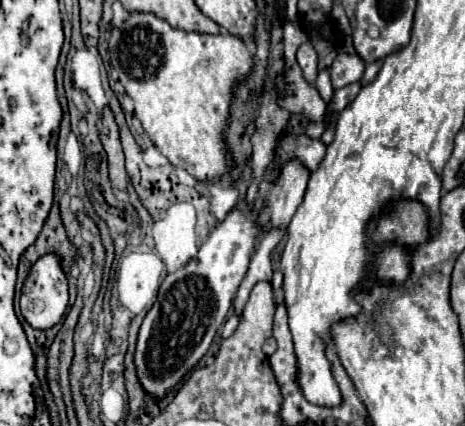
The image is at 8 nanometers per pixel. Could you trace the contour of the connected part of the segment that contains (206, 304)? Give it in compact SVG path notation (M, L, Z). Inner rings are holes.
M239 206L227 214L227 218L219 222L201 244L199 254L185 268L167 274L161 282L159 296L139 328L133 358L141 388L155 402L163 400L185 374L193 370L193 366L207 354L219 326L227 320L235 292L249 268L255 240L259 238L255 216L257 212L249 206Z

